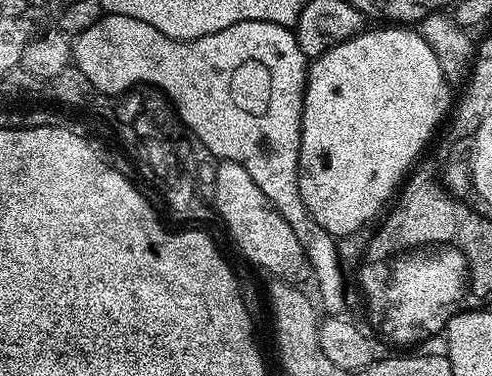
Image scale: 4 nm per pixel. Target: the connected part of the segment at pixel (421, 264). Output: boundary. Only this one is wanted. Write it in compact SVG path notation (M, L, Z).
M420 248L410 252L401 254L392 254L389 258L378 258L372 262L364 261L363 267L359 270L359 290L363 293L363 302L367 305L367 318L371 321L371 326L379 334L384 334L389 341L395 346L407 346L403 348L415 348L418 342L423 342L426 338L431 338L434 334L442 335L447 328L447 321L453 315L459 313L461 307L464 305L463 297L468 297L469 294L469 275L467 273L467 261L465 256L461 256L459 250L450 248Z

